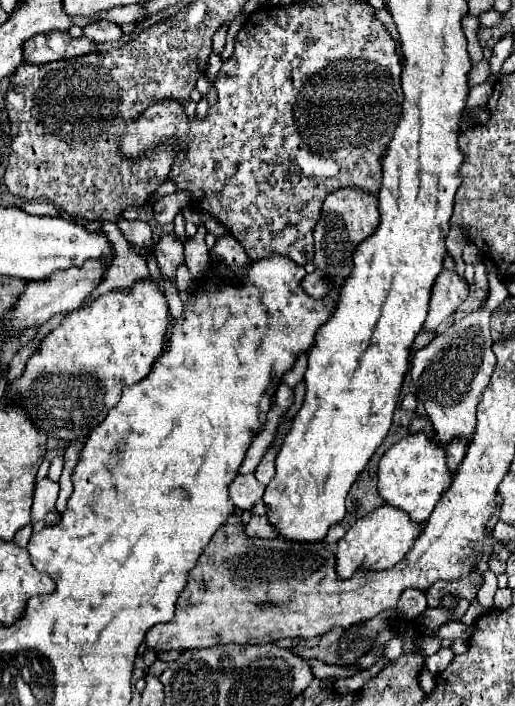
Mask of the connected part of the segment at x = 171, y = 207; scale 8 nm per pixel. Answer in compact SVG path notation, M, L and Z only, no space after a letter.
M177 190L173 194L161 196L159 200L155 200L155 220L161 224L169 224L173 222L173 218L177 216L177 212L181 208L185 208L191 202L191 192L189 190Z

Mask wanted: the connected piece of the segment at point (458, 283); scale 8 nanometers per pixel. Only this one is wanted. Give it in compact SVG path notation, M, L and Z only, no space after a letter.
M443 270L431 290L431 300L429 300L429 316L423 324L425 330L437 330L445 318L449 318L455 308L467 298L469 294L469 284L459 278L455 270Z

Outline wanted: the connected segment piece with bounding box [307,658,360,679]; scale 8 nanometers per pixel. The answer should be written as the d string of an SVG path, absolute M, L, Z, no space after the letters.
M307 658L309 666L311 666L311 672L320 679L335 678L342 679L351 677L360 670L354 666L337 666L333 664L325 664L325 662L319 662L315 658Z

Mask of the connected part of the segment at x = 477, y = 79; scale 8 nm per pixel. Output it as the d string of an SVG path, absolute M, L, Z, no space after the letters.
M481 60L469 72L469 88L477 86L477 84L483 84L487 80L487 76L489 76L489 62L487 60Z

